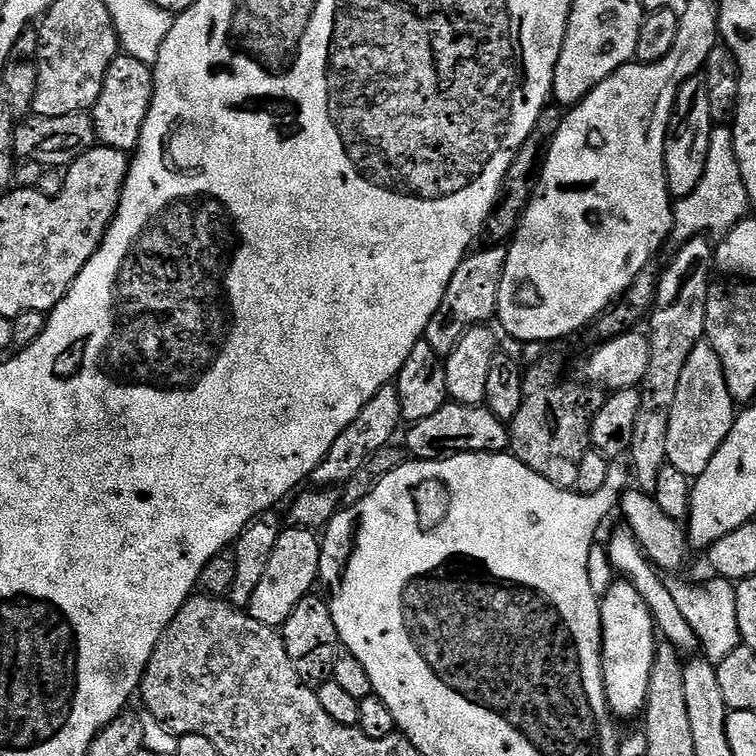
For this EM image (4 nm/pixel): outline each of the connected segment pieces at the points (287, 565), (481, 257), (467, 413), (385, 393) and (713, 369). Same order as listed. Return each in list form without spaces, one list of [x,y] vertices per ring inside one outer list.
[[[285,527],[278,542],[274,542],[266,574],[262,574],[262,582],[258,582],[258,590],[254,590],[254,598],[247,606],[248,615],[274,629],[283,626],[286,618],[294,614],[294,606],[298,606],[298,602],[310,595],[315,589],[312,587],[318,584],[321,543],[321,537],[311,528]]]
[[[487,246],[481,252],[473,251],[464,257],[464,260],[454,270],[454,278],[450,278],[450,286],[446,286],[446,294],[434,310],[434,318],[430,318],[430,326],[424,331],[424,339],[441,358],[447,358],[454,346],[472,328],[478,328],[489,323],[488,319],[496,316],[498,294],[502,274],[506,270],[507,247]]]
[[[445,402],[430,418],[422,418],[407,429],[409,457],[418,460],[442,460],[449,454],[458,452],[502,452],[510,448],[510,428],[499,420],[487,406]]]
[[[395,383],[382,386],[382,390],[378,390],[378,394],[374,394],[374,398],[370,398],[370,402],[366,402],[366,406],[362,406],[362,410],[358,410],[358,418],[354,418],[354,422],[350,422],[350,426],[346,426],[346,430],[342,430],[342,434],[338,434],[338,438],[334,442],[334,446],[330,446],[326,458],[322,458],[320,465],[312,471],[311,483],[318,488],[332,488],[347,484],[348,479],[371,456],[378,454],[378,450],[389,447],[395,441],[392,439],[395,438],[396,431],[399,430],[403,420],[402,402],[398,398]]]
[[[701,342],[694,346],[686,362],[686,370],[682,370],[678,398],[674,398],[670,412],[670,430],[666,430],[668,463],[682,470],[682,474],[689,478],[701,476],[706,466],[710,466],[710,458],[714,458],[722,442],[726,442],[737,415],[737,405],[730,390],[726,390],[726,374],[722,370],[722,362],[711,344]]]

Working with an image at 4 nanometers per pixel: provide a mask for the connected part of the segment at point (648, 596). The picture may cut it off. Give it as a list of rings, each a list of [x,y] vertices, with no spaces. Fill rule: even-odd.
[[[620,526],[620,529],[606,540],[608,557],[612,563],[613,573],[619,574],[623,579],[632,583],[638,592],[642,594],[648,608],[652,611],[652,617],[656,620],[659,635],[669,644],[676,647],[676,651],[681,654],[697,651],[700,648],[700,640],[694,634],[692,622],[687,611],[680,609],[680,604],[676,601],[676,596],[664,585],[665,577],[661,575],[655,564],[649,560],[642,550],[642,546],[634,537],[632,531],[627,526]]]

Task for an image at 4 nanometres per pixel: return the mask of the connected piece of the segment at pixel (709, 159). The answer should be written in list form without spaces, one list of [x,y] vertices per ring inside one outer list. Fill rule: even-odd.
[[[716,126],[710,138],[710,154],[706,154],[706,174],[702,174],[702,182],[698,190],[686,198],[675,201],[672,209],[673,245],[679,246],[693,238],[707,237],[709,241],[719,242],[739,220],[749,215],[750,201],[748,191],[742,179],[742,170],[738,162],[738,154],[734,146],[732,128]]]

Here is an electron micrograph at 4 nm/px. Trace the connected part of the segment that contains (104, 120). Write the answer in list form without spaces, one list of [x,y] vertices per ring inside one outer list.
[[[117,54],[114,62],[110,62],[110,70],[106,70],[106,78],[102,82],[102,94],[98,94],[98,102],[90,109],[97,141],[103,147],[135,153],[156,89],[152,73],[153,69],[149,65],[123,54]]]

